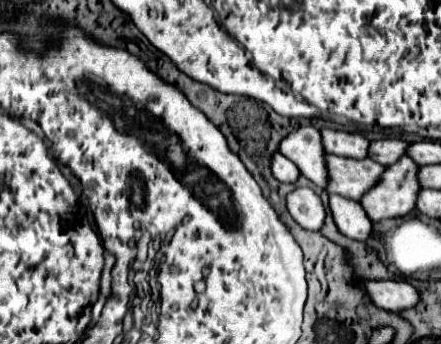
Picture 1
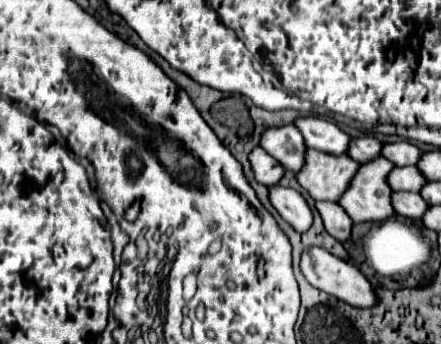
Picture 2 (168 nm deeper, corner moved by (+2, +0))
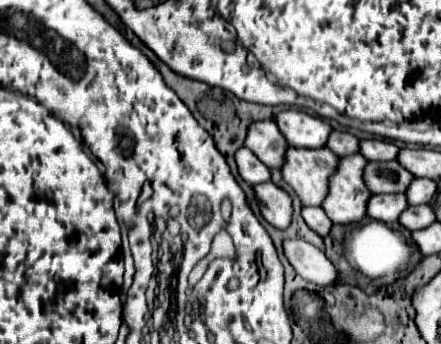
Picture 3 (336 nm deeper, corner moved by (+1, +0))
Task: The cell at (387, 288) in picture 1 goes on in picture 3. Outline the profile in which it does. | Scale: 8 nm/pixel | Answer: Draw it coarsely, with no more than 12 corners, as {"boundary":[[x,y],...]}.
{"boundary":[[284,241],[284,253],[302,279],[338,285],[332,261],[312,243]]}

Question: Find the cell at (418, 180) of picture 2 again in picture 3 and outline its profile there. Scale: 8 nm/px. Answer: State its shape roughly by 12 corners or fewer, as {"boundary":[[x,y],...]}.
{"boundary":[[370,161],[372,193],[404,193],[414,175],[396,161]]}

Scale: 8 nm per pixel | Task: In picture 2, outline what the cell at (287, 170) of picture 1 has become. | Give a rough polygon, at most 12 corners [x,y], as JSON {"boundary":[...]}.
{"boundary":[[261,147],[251,151],[251,169],[257,183],[271,187],[283,177]]}

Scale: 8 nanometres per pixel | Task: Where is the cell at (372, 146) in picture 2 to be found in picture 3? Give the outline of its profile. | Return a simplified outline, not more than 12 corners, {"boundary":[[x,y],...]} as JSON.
{"boundary":[[332,131],[328,147],[338,157],[360,153],[352,133]]}

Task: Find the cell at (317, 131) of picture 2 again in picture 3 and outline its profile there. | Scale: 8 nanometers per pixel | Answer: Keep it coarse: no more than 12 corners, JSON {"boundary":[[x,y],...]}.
{"boundary":[[296,109],[276,115],[290,147],[326,147],[332,127]]}

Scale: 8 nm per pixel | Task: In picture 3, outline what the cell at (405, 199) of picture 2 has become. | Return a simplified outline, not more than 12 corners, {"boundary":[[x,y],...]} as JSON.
{"boundary":[[404,193],[372,195],[368,217],[394,223],[408,209]]}

